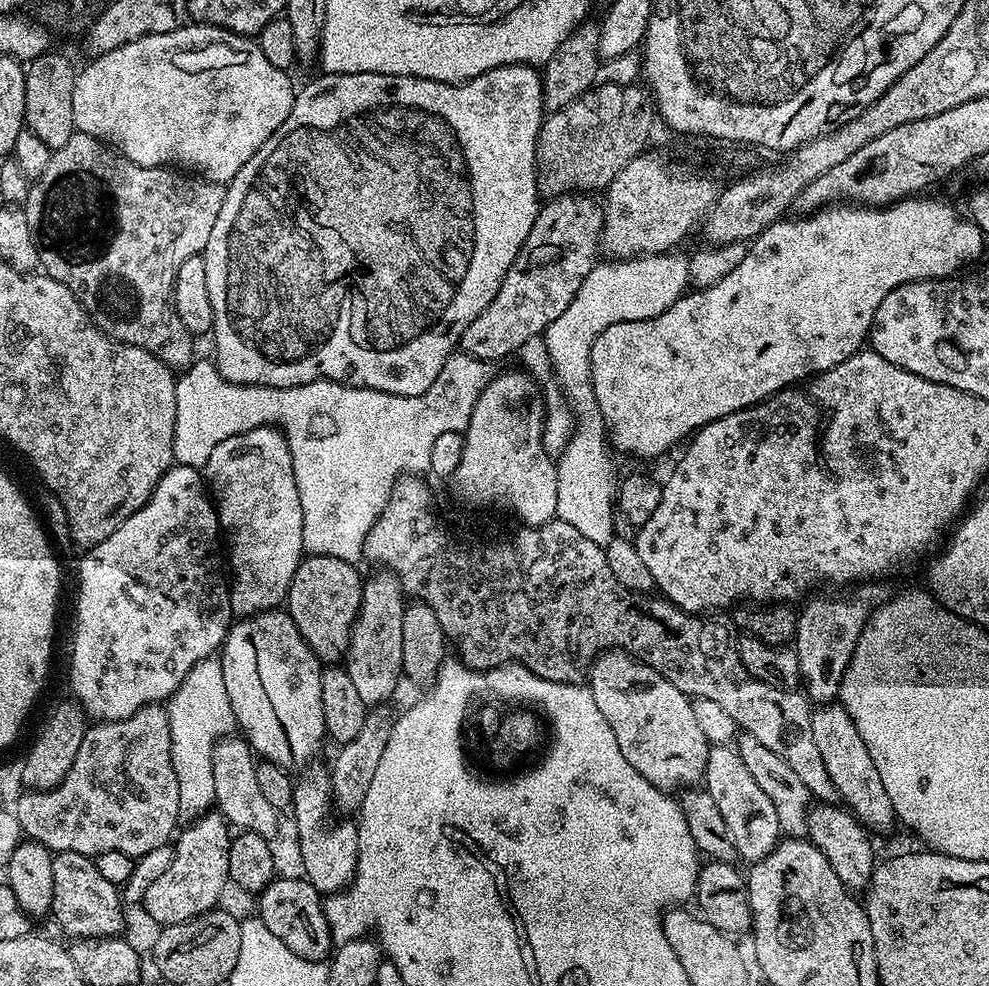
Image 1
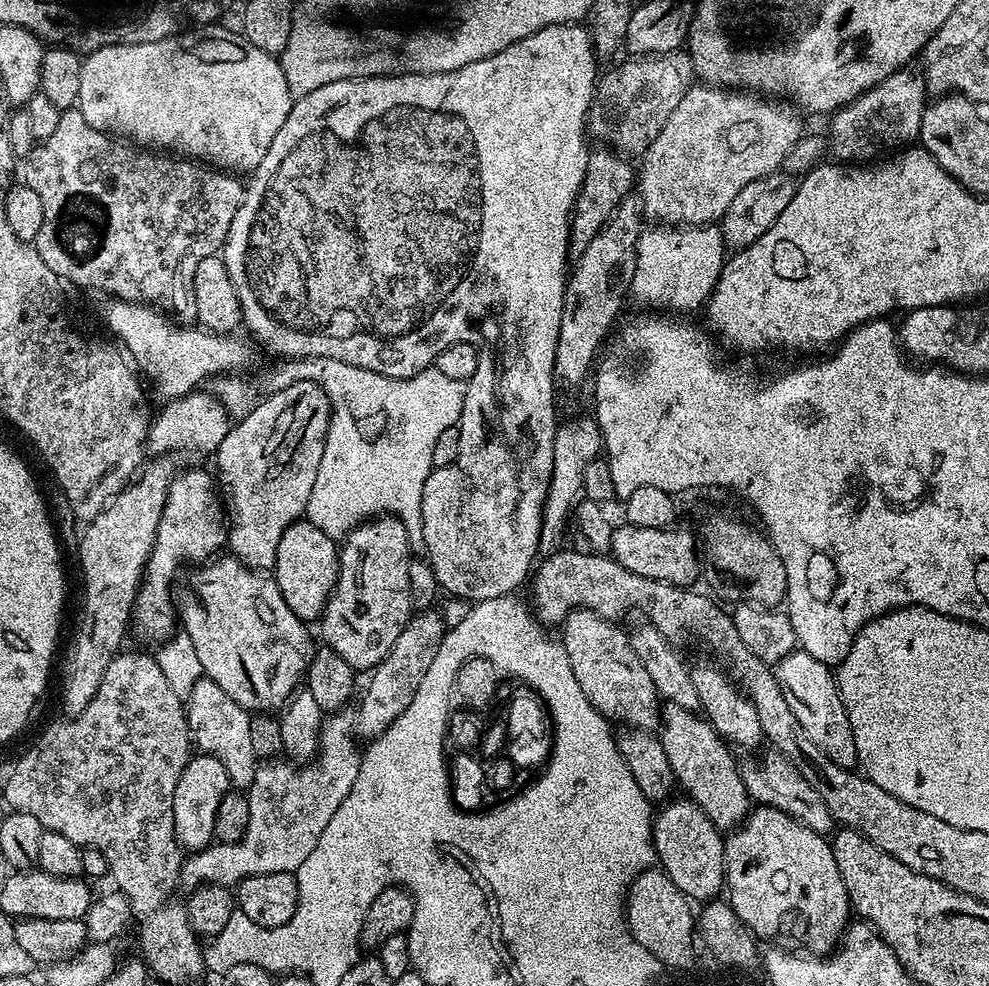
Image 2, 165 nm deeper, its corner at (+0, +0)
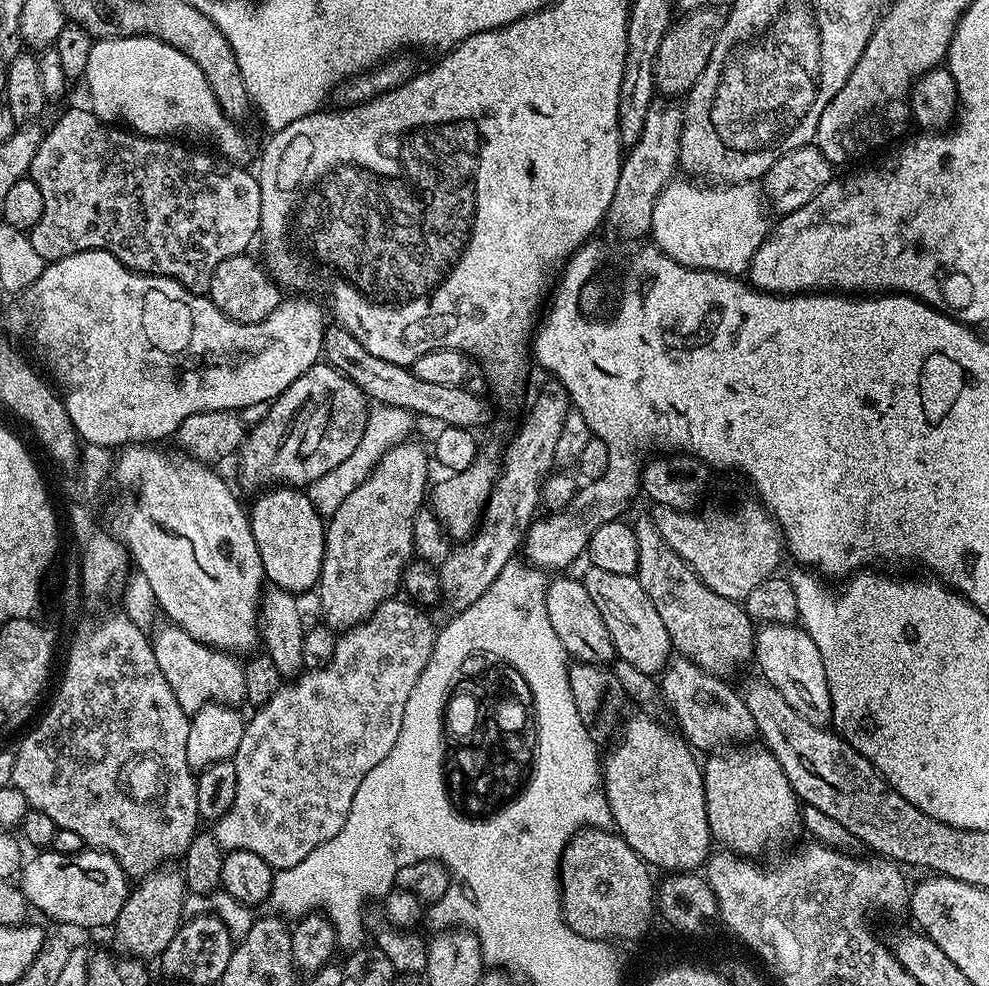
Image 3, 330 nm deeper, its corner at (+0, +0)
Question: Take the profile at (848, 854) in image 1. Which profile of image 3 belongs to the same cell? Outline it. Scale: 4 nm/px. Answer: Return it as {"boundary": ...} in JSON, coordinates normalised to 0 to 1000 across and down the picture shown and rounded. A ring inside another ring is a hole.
{"boundary":[[[687,663],[676,668],[666,687],[665,702],[684,725],[683,737],[701,760],[709,764],[716,765],[736,756],[747,757],[765,745],[762,727],[754,720],[751,705],[745,699],[743,702],[736,693],[733,687],[710,680],[710,675]]]}

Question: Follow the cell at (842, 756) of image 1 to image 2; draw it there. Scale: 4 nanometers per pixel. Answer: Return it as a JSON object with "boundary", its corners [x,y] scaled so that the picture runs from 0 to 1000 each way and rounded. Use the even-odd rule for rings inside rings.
{"boundary":[[[806,659],[785,672],[783,681],[799,721],[803,728],[807,728],[811,740],[815,740],[819,753],[823,753],[823,757],[827,757],[827,761],[831,761],[831,765],[835,765],[835,769],[848,779],[865,780],[868,761],[863,757],[863,740],[859,740],[859,728],[855,724],[855,716],[851,716],[842,678],[827,671],[827,667]]]}

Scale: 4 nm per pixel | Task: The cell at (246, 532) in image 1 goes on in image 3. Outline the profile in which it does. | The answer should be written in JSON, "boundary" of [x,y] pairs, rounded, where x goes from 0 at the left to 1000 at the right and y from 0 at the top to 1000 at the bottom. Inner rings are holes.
{"boundary":[[[322,367],[304,383],[298,384],[282,402],[274,407],[271,420],[258,431],[244,451],[243,491],[255,499],[268,493],[294,493],[306,496],[316,491],[326,481],[334,481],[338,473],[358,460],[359,453],[366,446],[369,428],[372,427],[374,412],[367,398],[352,382],[330,367]]]}

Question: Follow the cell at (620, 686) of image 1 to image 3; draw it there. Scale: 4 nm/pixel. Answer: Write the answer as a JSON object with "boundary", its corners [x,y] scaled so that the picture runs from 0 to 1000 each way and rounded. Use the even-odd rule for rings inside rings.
{"boundary":[[[566,582],[561,586],[555,587],[554,597],[552,598],[552,623],[556,623],[556,635],[560,635],[560,643],[564,643],[564,651],[574,660],[575,666],[579,670],[588,673],[609,673],[618,674],[619,670],[624,668],[621,659],[621,651],[617,651],[617,639],[613,639],[613,631],[609,631],[609,623],[605,623],[605,615],[601,615],[601,606],[593,602],[593,594],[589,587],[582,588],[578,582]]]}

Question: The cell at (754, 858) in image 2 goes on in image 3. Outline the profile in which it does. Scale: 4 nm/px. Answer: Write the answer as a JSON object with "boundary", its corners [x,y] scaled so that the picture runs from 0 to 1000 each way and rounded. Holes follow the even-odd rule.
{"boundary":[[[764,753],[733,758],[711,772],[710,782],[714,830],[720,851],[729,861],[768,870],[771,864],[795,855],[805,840],[807,844],[811,836],[810,812],[778,759]]]}

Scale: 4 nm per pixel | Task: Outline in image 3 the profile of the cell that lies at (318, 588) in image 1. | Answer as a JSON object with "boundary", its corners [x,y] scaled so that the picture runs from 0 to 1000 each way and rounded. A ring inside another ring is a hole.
{"boundary":[[[275,493],[253,511],[251,528],[257,542],[257,554],[265,566],[268,589],[276,596],[296,602],[311,600],[324,591],[328,565],[329,524],[313,509],[310,498],[294,493]]]}

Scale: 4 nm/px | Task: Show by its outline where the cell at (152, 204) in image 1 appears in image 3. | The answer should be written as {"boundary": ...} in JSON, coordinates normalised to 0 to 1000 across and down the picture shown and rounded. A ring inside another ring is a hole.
{"boundary":[[[73,110],[65,115],[57,124],[57,127],[46,133],[44,143],[38,148],[38,156],[34,156],[34,164],[30,171],[30,181],[42,193],[44,212],[42,221],[30,232],[34,254],[47,266],[62,264],[71,258],[79,258],[87,254],[103,254],[115,258],[134,276],[144,276],[148,280],[167,280],[173,284],[179,284],[188,294],[192,294],[201,300],[207,299],[212,290],[212,282],[216,282],[216,274],[220,266],[224,266],[234,260],[241,260],[252,255],[255,242],[260,242],[265,221],[265,197],[263,196],[263,184],[258,177],[250,174],[250,169],[237,166],[233,162],[219,160],[217,157],[209,158],[209,153],[199,152],[194,148],[187,148],[182,144],[175,144],[170,140],[155,140],[134,136],[121,128],[110,128],[106,123],[100,122],[96,114],[85,110]]]}

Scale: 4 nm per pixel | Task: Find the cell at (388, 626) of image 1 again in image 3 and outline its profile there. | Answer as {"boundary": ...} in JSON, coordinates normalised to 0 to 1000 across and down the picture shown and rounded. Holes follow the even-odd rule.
{"boundary":[[[414,444],[403,450],[399,450],[390,460],[386,460],[386,465],[378,473],[378,477],[370,485],[370,489],[366,489],[362,493],[362,497],[356,498],[350,504],[350,509],[346,509],[346,513],[342,513],[342,517],[338,517],[338,521],[331,524],[330,534],[328,537],[328,565],[326,566],[322,601],[324,600],[324,621],[328,624],[327,632],[337,639],[351,639],[357,637],[359,633],[364,633],[371,625],[378,623],[378,619],[382,619],[382,615],[386,615],[386,611],[397,608],[405,599],[408,590],[408,577],[413,575],[419,564],[417,559],[419,525],[430,514],[431,500],[435,495],[435,490],[433,491],[433,467],[435,471],[434,455],[430,451],[428,454],[427,451],[420,450],[419,447],[420,445]]]}

